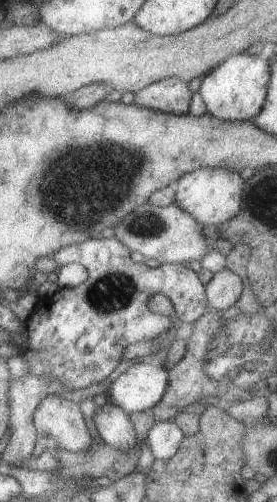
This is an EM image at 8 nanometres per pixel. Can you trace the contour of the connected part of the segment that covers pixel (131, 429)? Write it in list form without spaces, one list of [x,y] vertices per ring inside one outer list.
[[[105,396],[96,402],[93,421],[100,440],[119,450],[133,450],[137,446],[137,429],[129,413]]]

